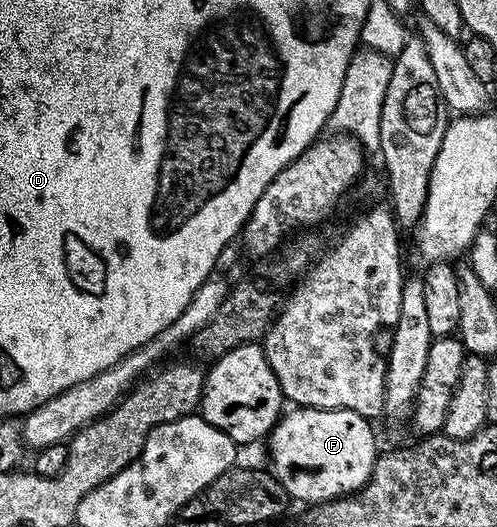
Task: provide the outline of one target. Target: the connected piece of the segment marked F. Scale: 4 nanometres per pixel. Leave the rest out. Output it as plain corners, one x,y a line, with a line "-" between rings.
291,407
268,437
270,460
274,463
272,475
284,486
291,501
303,500
306,506
359,492
380,455
370,424
373,423
367,417
343,408

